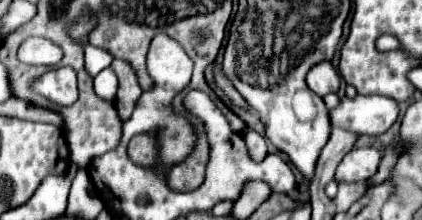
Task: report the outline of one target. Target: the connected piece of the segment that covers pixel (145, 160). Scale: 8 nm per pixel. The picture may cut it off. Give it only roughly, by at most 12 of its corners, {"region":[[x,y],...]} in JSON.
{"region":[[139,134],[128,145],[129,158],[148,168],[156,156],[154,136]]}

